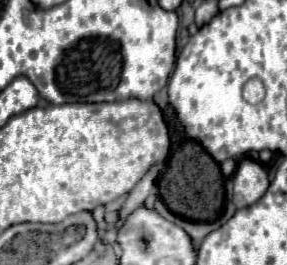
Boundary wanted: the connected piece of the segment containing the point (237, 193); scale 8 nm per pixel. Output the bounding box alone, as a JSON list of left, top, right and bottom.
[232,159,268,209]

